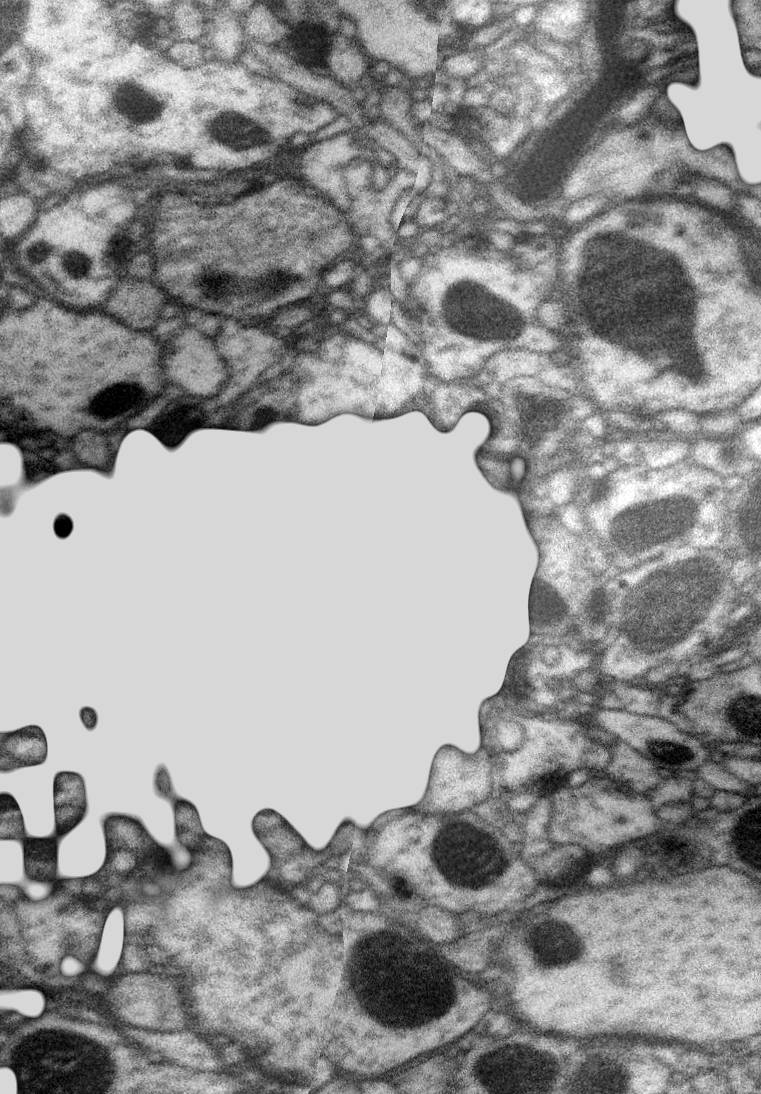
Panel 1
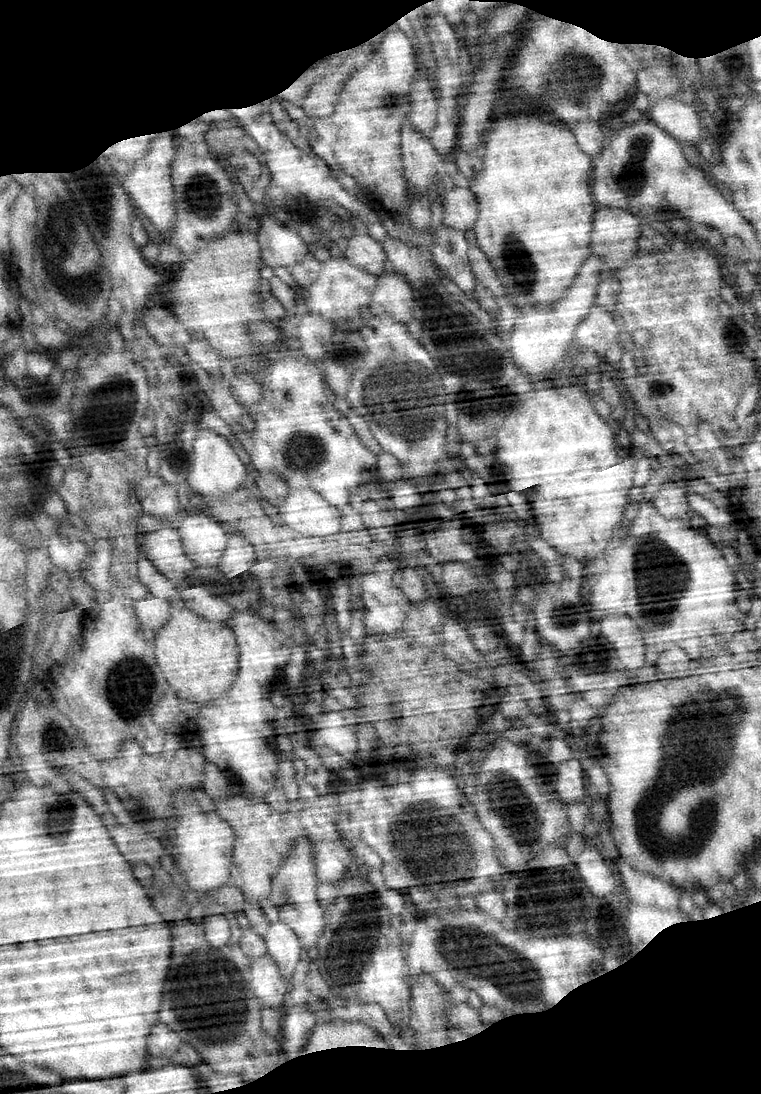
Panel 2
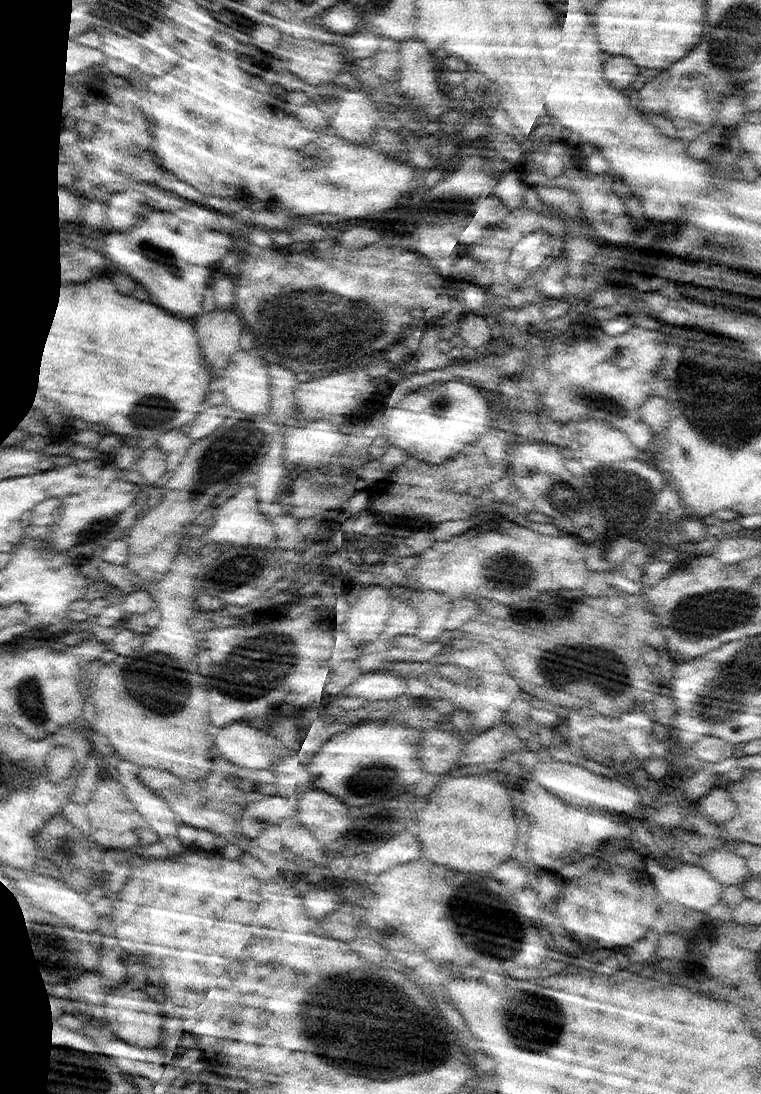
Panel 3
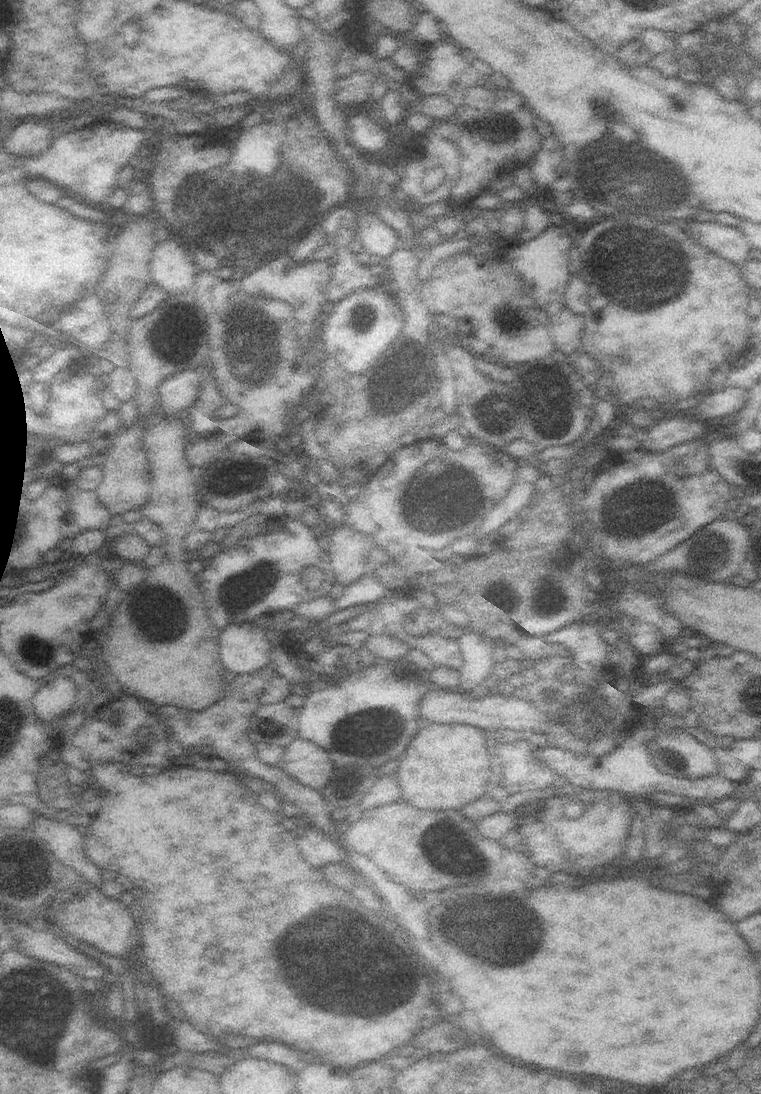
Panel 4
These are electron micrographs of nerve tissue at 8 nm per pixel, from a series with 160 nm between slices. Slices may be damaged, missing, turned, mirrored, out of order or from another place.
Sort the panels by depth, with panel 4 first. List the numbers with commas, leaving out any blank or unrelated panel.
4, 3, 1, 2

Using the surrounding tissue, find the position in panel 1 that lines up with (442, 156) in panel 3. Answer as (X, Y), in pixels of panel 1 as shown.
(313, 97)

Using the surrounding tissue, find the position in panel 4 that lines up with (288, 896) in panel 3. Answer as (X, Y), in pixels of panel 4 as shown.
(277, 841)

